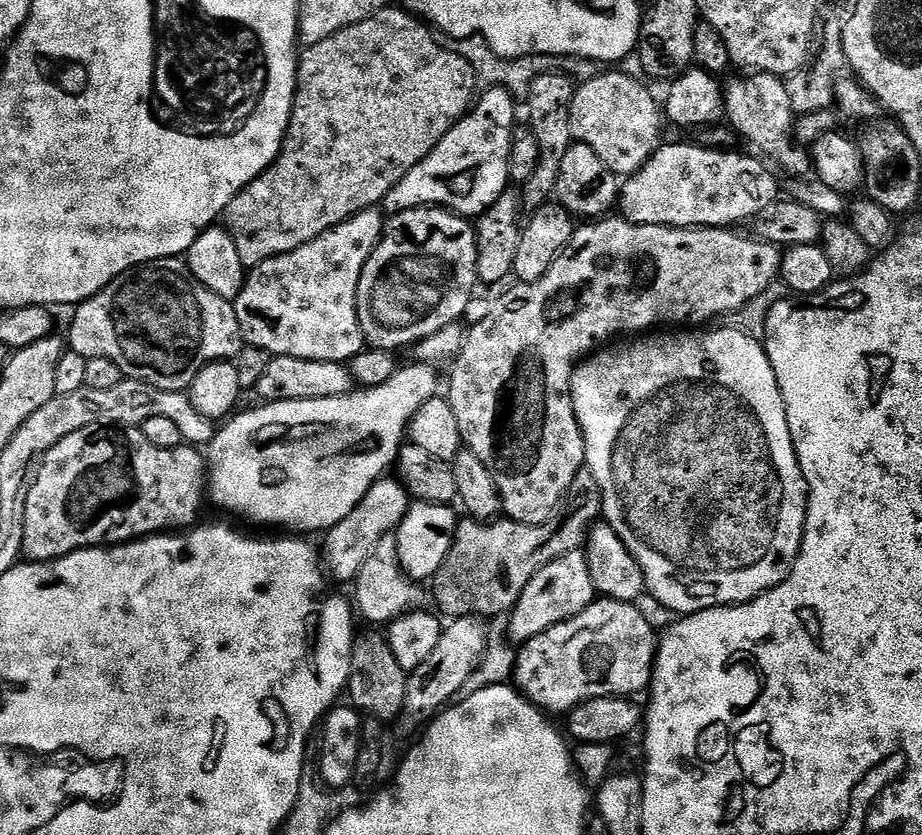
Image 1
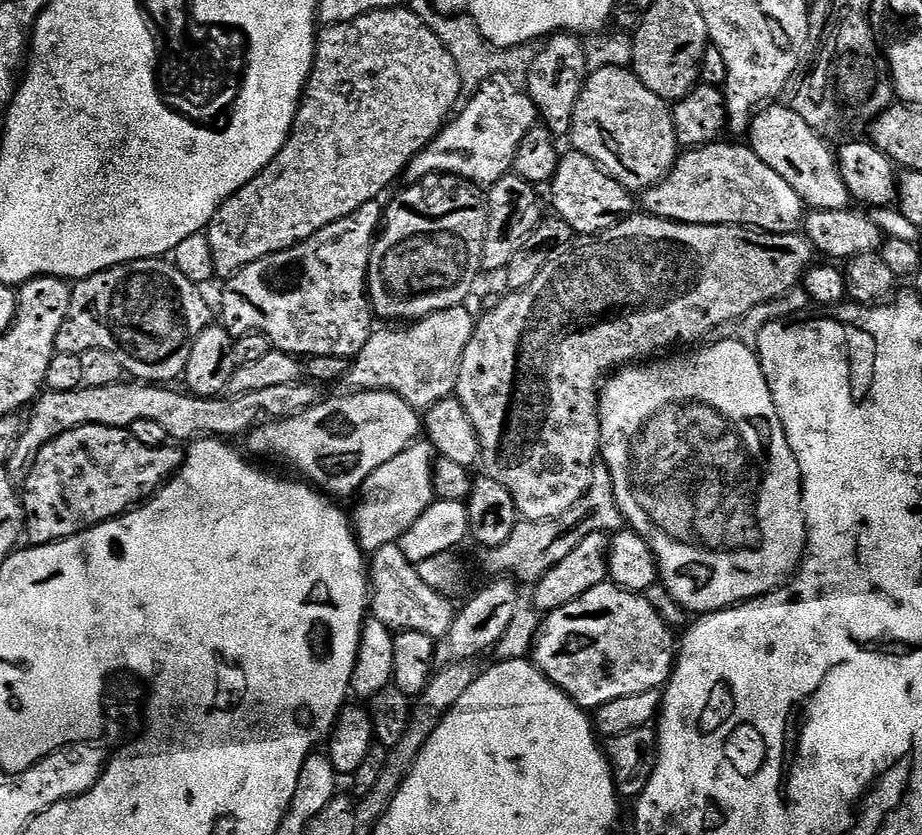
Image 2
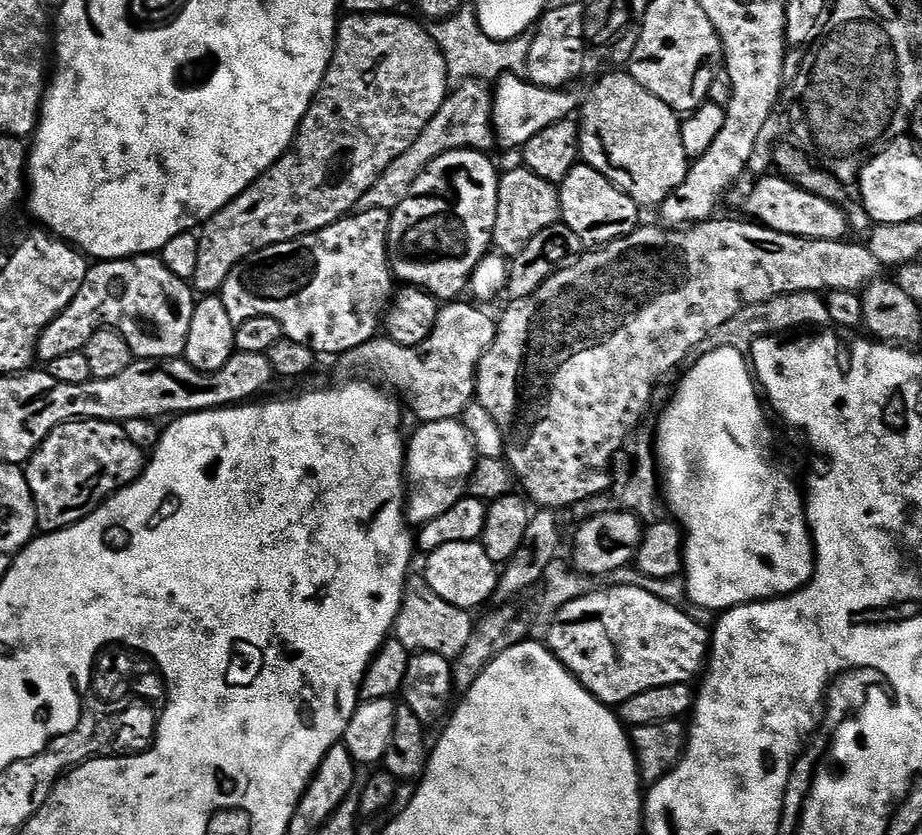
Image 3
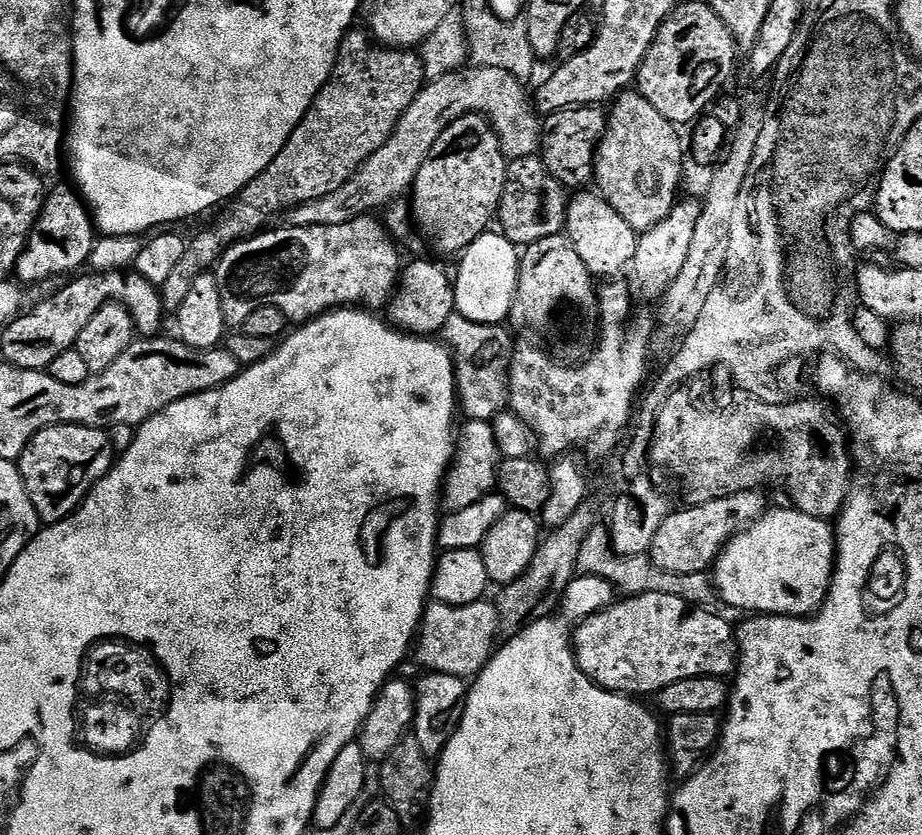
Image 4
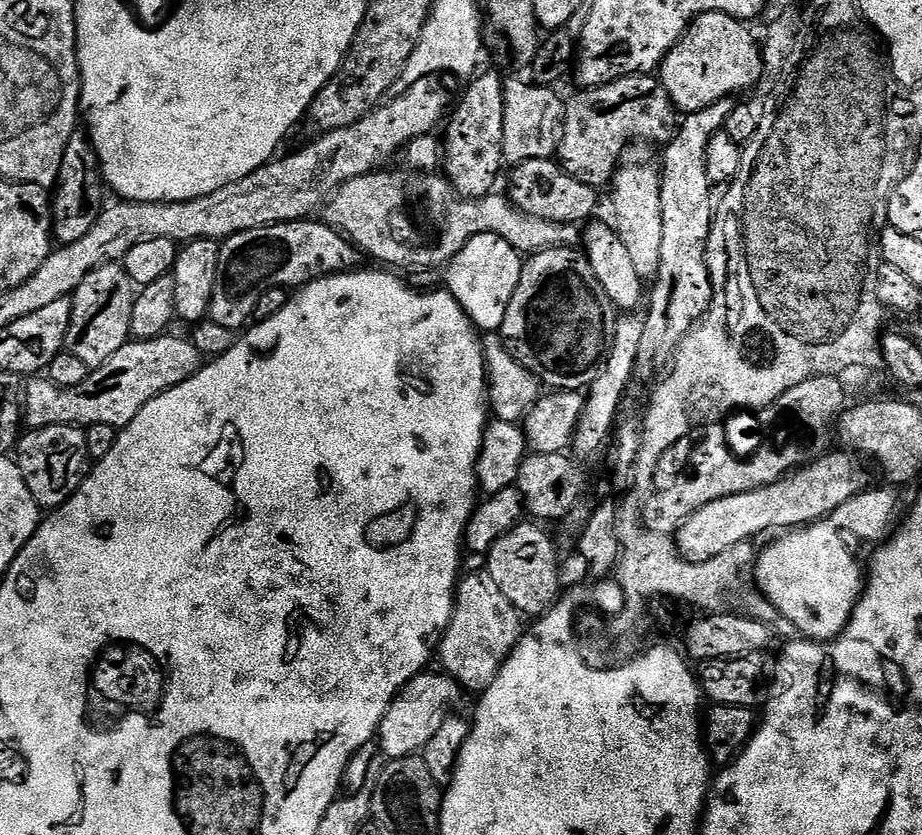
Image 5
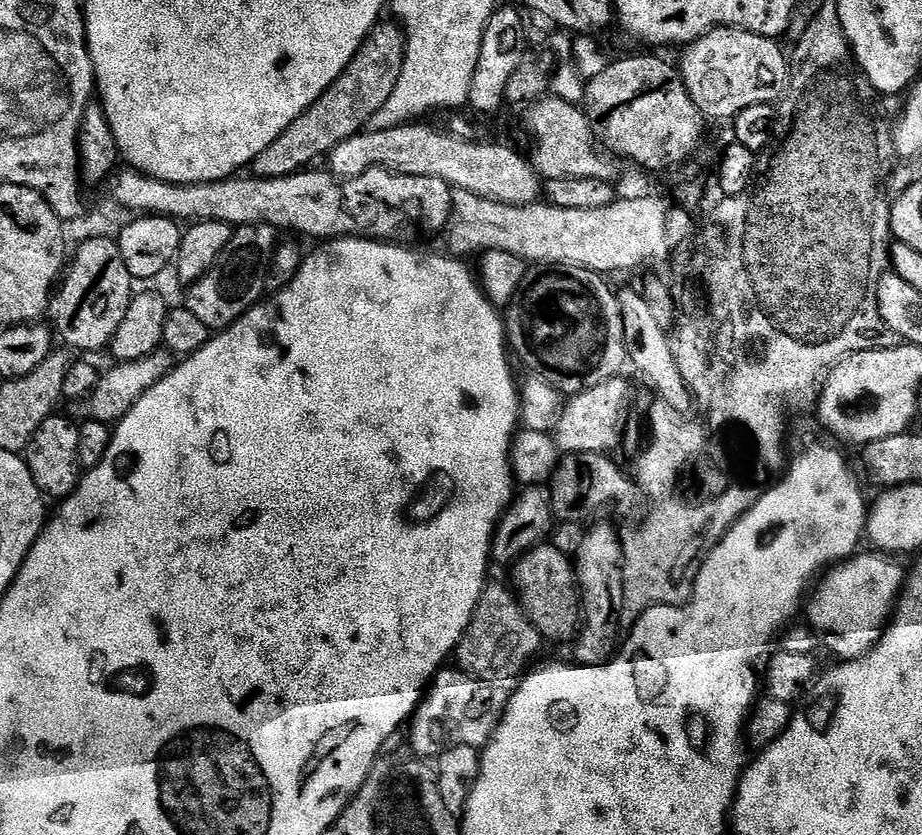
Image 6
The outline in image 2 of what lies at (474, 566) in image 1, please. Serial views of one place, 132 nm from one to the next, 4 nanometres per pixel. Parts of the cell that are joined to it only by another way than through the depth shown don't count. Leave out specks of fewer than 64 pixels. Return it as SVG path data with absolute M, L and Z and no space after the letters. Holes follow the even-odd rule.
M603 462L597 463L592 470L592 483L588 485L588 493L566 514L555 516L552 520L525 520L521 519L520 525L514 534L502 546L483 549L479 554L484 568L489 572L489 577L508 577L517 582L529 580L535 582L548 573L551 568L558 566L578 542L590 538L590 534L602 532L615 534L625 527L626 521L622 510L616 501L616 492L612 485L612 478L608 468Z

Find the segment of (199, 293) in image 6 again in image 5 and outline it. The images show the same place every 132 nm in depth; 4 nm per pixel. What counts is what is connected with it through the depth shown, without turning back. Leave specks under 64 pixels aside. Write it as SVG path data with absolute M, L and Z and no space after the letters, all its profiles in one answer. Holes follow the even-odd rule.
M316 218L291 220L288 224L272 224L269 228L246 230L242 234L234 234L220 245L218 282L214 286L212 295L210 319L218 326L226 326L233 330L243 329L253 319L253 312L265 289L299 290L311 280L317 280L323 276L333 276L336 272L353 271L359 265L356 263L360 259L362 259L360 249L344 233Z

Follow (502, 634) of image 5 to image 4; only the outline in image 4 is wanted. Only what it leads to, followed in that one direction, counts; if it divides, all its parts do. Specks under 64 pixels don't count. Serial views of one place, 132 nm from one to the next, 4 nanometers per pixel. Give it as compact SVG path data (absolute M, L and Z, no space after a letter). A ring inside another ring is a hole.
M483 598L470 605L450 605L432 602L424 609L424 614L418 629L418 639L414 644L414 660L421 664L421 669L442 674L454 674L465 678L475 678L488 665L497 647L500 631L500 615L491 599Z

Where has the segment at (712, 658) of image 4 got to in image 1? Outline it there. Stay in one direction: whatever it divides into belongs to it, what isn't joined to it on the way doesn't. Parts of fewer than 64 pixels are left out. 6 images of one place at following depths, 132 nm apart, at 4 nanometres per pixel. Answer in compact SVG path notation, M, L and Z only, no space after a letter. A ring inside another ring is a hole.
M597 598L593 604L586 606L586 610L582 610L580 614L558 622L554 626L550 626L550 630L546 630L542 634L538 634L534 638L530 638L525 644L519 645L516 652L516 664L514 671L514 684L519 691L523 692L529 700L538 708L543 708L545 713L561 712L567 714L573 708L577 708L582 702L593 700L594 698L606 698L607 696L623 696L625 698L635 697L635 692L643 693L652 682L652 665L656 661L656 650L658 647L658 632L652 629L652 624L636 609L635 603L627 604L621 600L609 600L607 598Z

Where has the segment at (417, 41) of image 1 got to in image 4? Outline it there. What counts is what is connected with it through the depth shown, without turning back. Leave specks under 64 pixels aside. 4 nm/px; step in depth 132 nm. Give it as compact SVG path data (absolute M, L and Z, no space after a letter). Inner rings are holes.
M349 30L344 34L344 41L341 42L340 47L336 53L336 65L332 68L332 71L328 77L328 81L320 87L320 93L314 98L314 102L310 106L310 110L305 112L302 122L294 130L294 134L288 136L286 146L274 159L270 162L270 166L266 166L262 170L262 174L258 174L252 179L252 181L241 190L239 196L235 197L231 201L230 207L232 207L232 216L224 216L217 220L216 225L213 228L208 228L205 232L200 232L196 237L191 237L188 240L188 249L186 254L182 254L181 261L178 262L178 267L174 269L170 274L170 278L166 278L166 282L159 285L160 298L164 301L164 307L169 313L175 314L177 310L182 306L182 302L186 299L190 286L196 278L202 275L204 272L212 272L215 269L220 256L223 254L224 249L230 247L232 244L236 244L239 240L247 240L249 236L257 235L265 227L264 224L268 220L268 216L272 216L275 212L283 213L285 210L295 208L297 204L305 204L306 202L314 202L318 198L323 196L329 196L334 194L334 190L338 190L354 175L357 170L364 165L374 154L374 150L378 150L385 144L390 138L390 134L394 134L394 130L398 126L398 122L406 114L406 110L414 102L416 95L424 89L426 83L426 77L424 74L424 62L423 59L415 51L405 50L402 48L385 48L370 39L369 33L356 32L357 30Z

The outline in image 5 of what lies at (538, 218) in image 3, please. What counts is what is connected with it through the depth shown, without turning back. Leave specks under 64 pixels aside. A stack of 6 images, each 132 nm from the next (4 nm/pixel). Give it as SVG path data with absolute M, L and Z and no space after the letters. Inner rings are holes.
M555 159L527 160L515 165L511 171L512 181L508 184L506 195L512 204L526 214L534 214L534 218L546 218L546 222L577 226L595 217L592 215L596 212L597 189L586 186L586 182L580 182L564 171Z

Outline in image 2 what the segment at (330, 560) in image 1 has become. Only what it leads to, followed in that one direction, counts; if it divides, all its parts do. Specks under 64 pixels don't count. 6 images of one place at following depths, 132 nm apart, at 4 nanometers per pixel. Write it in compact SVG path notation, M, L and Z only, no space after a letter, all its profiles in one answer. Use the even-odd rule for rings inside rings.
M413 442L409 448L402 450L390 462L378 466L370 478L366 478L364 487L359 489L360 505L354 512L354 531L365 553L371 554L382 546L400 541L422 518L425 510L432 505L436 495L436 486L432 481L434 465L438 459L438 452L431 443Z

